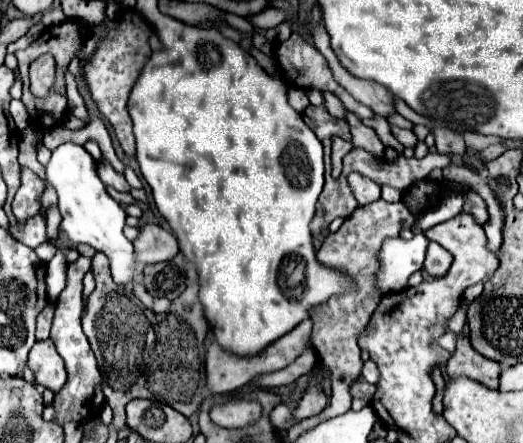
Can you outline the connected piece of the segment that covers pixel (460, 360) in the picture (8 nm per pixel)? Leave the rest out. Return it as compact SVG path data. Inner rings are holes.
M457 337L457 349L451 355L451 359L447 361L447 373L449 373L449 377L465 375L469 379L483 383L489 389L499 389L501 365L479 355L469 345L467 337Z

